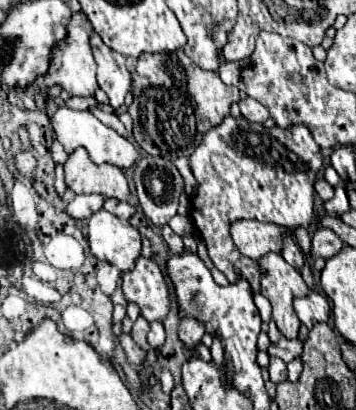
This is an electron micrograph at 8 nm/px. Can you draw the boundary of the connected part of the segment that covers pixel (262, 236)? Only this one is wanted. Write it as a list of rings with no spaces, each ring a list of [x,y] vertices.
[[[235,220],[229,226],[229,232],[243,256],[259,260],[269,252],[281,252],[283,234],[287,230],[277,224],[265,224],[259,220]]]

